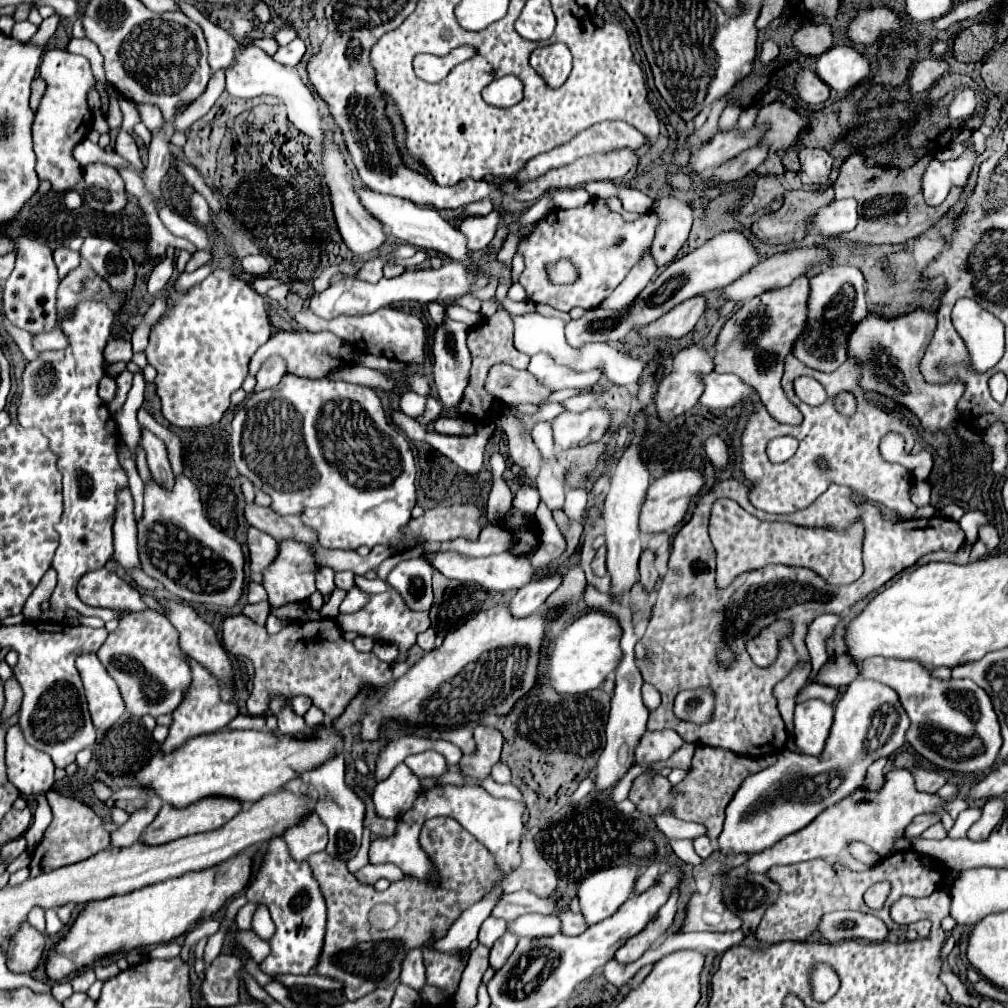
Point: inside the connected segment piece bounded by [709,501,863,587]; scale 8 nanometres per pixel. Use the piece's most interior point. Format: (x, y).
(836, 555)

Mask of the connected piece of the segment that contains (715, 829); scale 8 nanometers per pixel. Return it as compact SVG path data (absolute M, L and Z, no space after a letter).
M697 747L693 765L689 775L679 783L671 785L667 777L661 773L651 775L651 771L645 771L635 777L629 799L635 803L635 807L645 815L661 815L665 811L671 811L677 819L683 821L695 821L707 827L707 837L715 841L723 829L725 821L725 805L733 799L733 793L737 791L737 785L749 777L749 773L757 773L777 761L777 755L771 753L767 757L743 757L727 749L715 749L715 747Z

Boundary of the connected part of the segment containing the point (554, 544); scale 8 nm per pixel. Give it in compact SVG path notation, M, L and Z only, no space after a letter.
M539 503L535 517L539 519L539 525L541 525L541 543L535 551L531 551L523 557L527 561L533 561L533 567L539 569L541 565L547 565L549 561L557 559L565 551L565 541L563 541L563 535L557 529L553 515L551 515L551 511L547 509L545 503Z

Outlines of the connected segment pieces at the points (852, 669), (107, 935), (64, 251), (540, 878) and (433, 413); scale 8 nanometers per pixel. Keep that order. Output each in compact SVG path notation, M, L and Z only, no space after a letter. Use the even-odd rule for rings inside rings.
M841 655L835 659L829 659L813 679L815 683L829 685L829 687L845 687L859 675L857 665L851 661L851 657Z
M237 855L229 861L221 861L209 869L185 873L169 881L145 885L145 889L135 889L133 893L113 895L101 901L89 901L71 927L65 931L63 939L55 943L53 951L47 953L45 973L51 981L61 981L73 971L91 967L103 957L115 953L129 953L139 947L169 943L171 939L185 935L195 927L199 919L207 919L217 913L227 899L241 893L249 881L251 857Z
M59 247L55 253L55 263L57 263L57 269L59 269L59 277L63 279L71 269L75 269L79 263L81 263L81 257L77 251L71 251L67 247Z
M449 817L425 821L419 839L437 871L439 879L435 883L405 875L401 881L391 883L387 891L379 892L361 885L341 859L329 857L325 851L309 857L313 875L327 901L327 935L315 971L343 981L349 1001L361 999L373 989L395 981L401 973L401 961L409 949L423 947L431 939L445 937L453 921L497 885L503 893L527 889L539 897L549 897L557 889L557 875L535 847L527 829L521 835L521 865L509 875L501 875L493 855L489 855L489 849ZM377 905L393 905L397 909L399 919L393 927L379 929L371 923L369 913Z
M427 397L427 409L425 409L425 415L421 415L417 421L419 421L421 425L427 425L427 423L431 423L433 419L437 419L437 417L441 415L441 411L443 411L441 403L439 403L435 397Z

